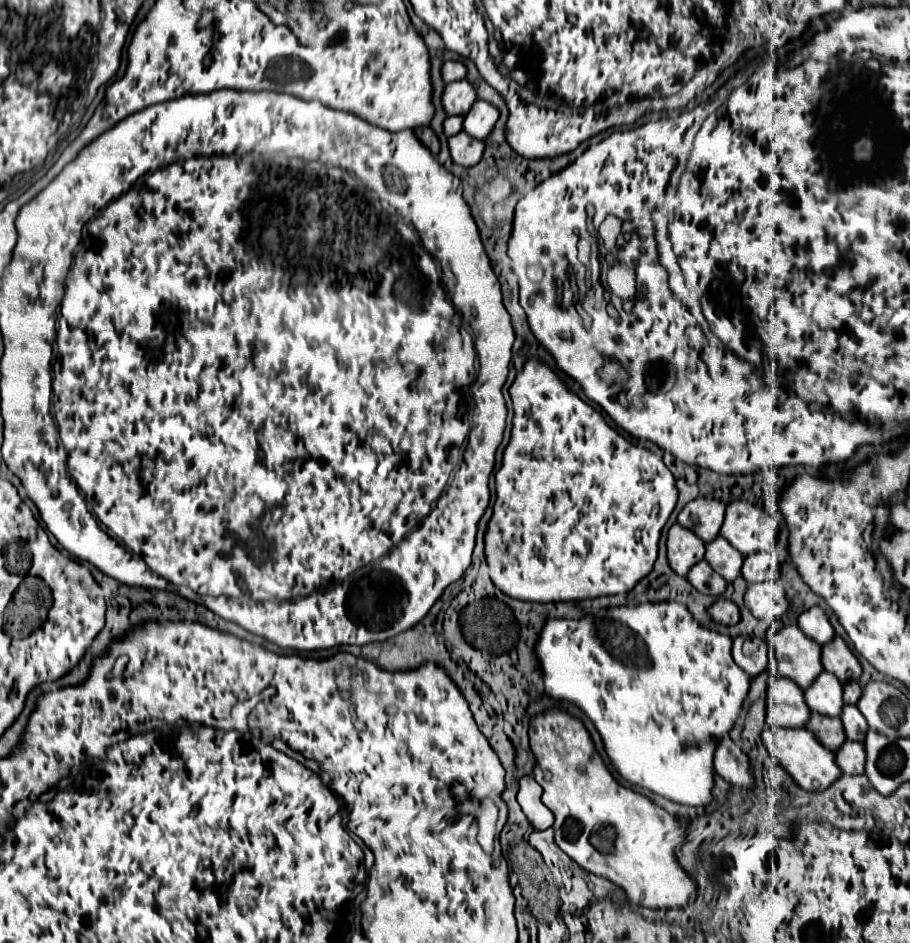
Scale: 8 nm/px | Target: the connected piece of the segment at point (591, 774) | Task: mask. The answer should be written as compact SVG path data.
M547 709L535 715L529 721L529 741L537 761L533 777L543 787L541 801L555 815L555 843L583 869L619 885L631 903L651 909L687 905L695 883L675 863L675 851L685 841L683 821L617 783L597 761L597 749L585 725L567 711Z

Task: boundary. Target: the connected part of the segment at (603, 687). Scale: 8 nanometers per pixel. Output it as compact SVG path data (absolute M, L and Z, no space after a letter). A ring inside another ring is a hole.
M643 603L639 607L617 607L617 609L601 609L595 615L587 615L581 621L569 621L569 619L549 619L541 631L541 639L537 643L537 657L543 663L543 673L545 673L545 687L547 695L555 699L567 699L575 705L579 705L585 715L593 721L597 727L607 755L613 761L615 769L629 781L629 783L653 791L665 799L671 799L675 803L689 806L702 806L713 801L713 747L719 743L723 735L729 733L729 729L735 725L735 719L741 713L743 699L749 691L749 675L743 675L735 661L731 659L731 637L709 631L699 627L691 619L691 613L681 605L681 603Z

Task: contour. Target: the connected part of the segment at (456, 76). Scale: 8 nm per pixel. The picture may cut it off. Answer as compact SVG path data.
M445 61L443 67L441 67L443 83L451 83L451 81L465 79L465 75L467 75L467 69L465 69L463 63L459 63L459 61Z

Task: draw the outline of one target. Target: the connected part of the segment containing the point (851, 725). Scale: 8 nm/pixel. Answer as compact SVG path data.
M845 705L839 719L843 723L843 731L849 741L863 741L863 735L867 735L867 723L855 705L851 707Z

